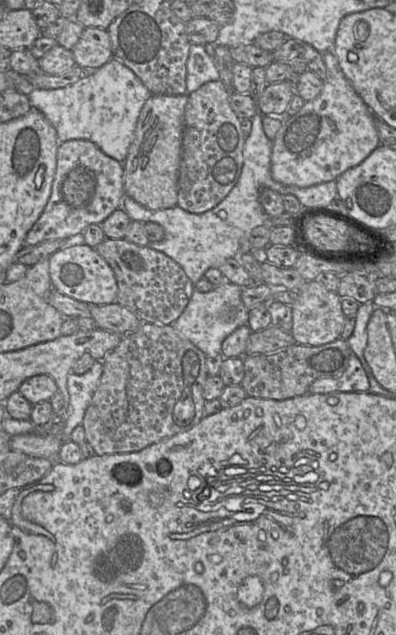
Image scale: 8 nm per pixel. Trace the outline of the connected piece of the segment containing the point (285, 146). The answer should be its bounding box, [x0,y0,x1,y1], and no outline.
[271,45,380,188]

